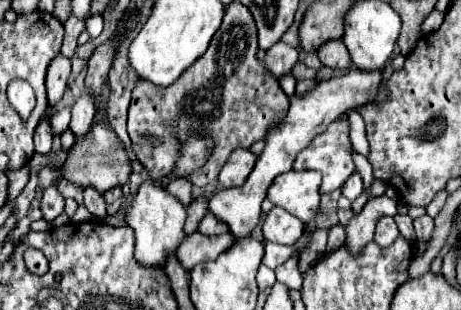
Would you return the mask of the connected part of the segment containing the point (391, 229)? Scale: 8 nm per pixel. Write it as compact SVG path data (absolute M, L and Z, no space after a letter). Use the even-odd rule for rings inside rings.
M382 217L382 219L378 221L378 225L376 225L374 241L376 241L380 247L390 247L390 245L396 241L398 235L400 235L400 231L398 231L394 219L392 219L392 217Z

